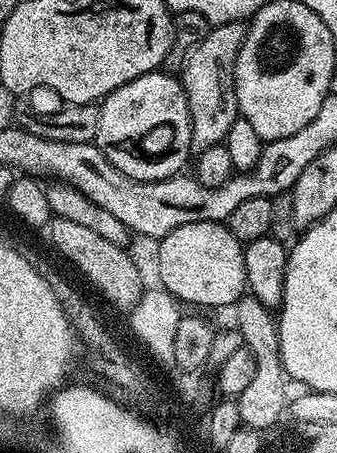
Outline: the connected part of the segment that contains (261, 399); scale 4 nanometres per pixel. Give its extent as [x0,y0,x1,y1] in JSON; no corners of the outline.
[232,295,288,431]

